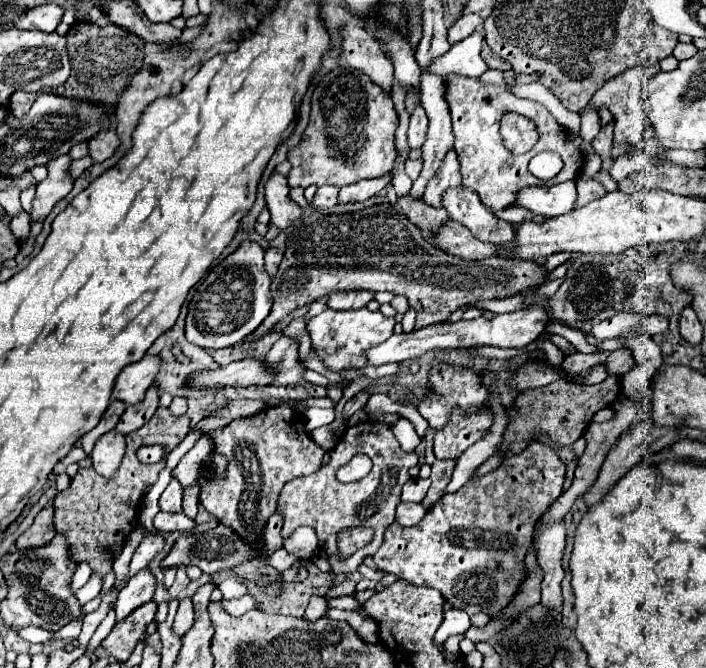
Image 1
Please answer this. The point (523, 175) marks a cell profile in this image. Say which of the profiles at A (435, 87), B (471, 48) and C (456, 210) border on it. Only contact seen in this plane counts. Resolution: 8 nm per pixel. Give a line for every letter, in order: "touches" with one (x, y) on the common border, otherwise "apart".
A: touches (449, 113)
B: touches (462, 75)
C: touches (479, 198)

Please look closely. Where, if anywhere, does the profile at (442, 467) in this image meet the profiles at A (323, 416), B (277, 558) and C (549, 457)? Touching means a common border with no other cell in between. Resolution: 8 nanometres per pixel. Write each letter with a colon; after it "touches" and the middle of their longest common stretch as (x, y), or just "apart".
A: apart
B: apart
C: touches (437, 500)

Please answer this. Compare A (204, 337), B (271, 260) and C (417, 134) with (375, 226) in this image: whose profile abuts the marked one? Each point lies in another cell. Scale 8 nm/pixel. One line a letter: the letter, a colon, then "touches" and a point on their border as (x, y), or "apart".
A: touches (268, 313)
B: touches (278, 265)
C: apart

